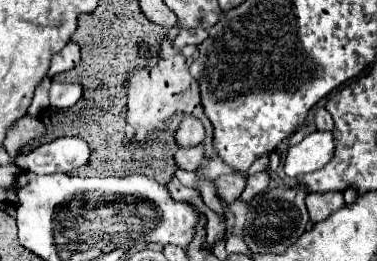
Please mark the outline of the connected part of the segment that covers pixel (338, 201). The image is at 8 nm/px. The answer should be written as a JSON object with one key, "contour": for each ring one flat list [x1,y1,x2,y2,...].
{"contour":[[329,191,329,193,309,193,307,199,307,211,313,223,327,219,333,211,341,209,345,205,343,201,343,193,339,191]]}

